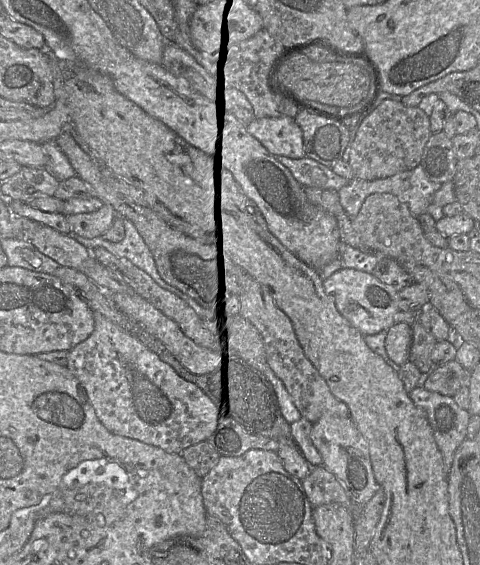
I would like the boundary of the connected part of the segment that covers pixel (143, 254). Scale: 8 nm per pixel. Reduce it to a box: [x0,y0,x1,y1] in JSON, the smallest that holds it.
[68,218,203,312]

